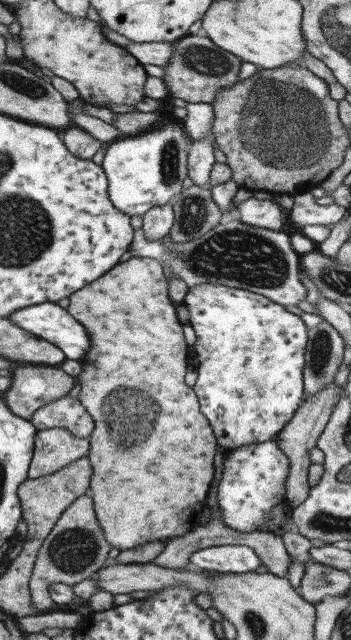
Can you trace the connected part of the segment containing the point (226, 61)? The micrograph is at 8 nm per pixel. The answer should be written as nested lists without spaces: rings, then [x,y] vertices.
[[[187,34],[172,44],[172,53],[169,62],[162,68],[162,81],[166,90],[173,98],[185,102],[204,102],[209,104],[219,89],[231,86],[240,80],[238,77],[240,64],[239,57],[215,46],[207,37]]]

